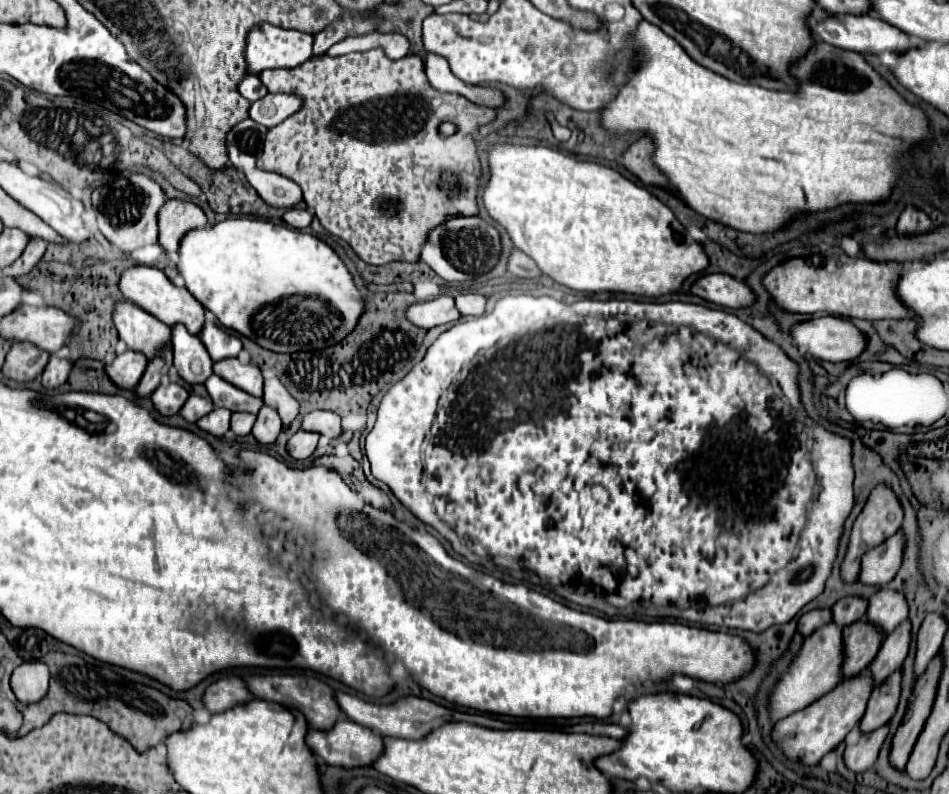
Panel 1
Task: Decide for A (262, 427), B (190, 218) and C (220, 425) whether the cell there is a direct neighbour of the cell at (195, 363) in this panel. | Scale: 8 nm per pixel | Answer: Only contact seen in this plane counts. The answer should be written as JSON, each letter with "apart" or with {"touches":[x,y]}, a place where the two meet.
{"A":"apart","B":"apart","C":"apart"}

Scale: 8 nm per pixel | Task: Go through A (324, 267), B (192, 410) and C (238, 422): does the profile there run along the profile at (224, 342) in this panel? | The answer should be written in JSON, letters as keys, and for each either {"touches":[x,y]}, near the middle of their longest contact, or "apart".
{"A":{"touches":[223,326]},"B":"apart","C":"apart"}

